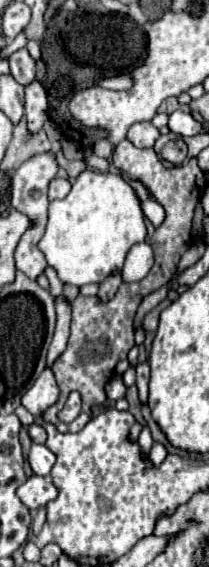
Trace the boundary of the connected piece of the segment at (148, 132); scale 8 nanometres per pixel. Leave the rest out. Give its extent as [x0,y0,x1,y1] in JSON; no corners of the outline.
[128,122,160,148]

